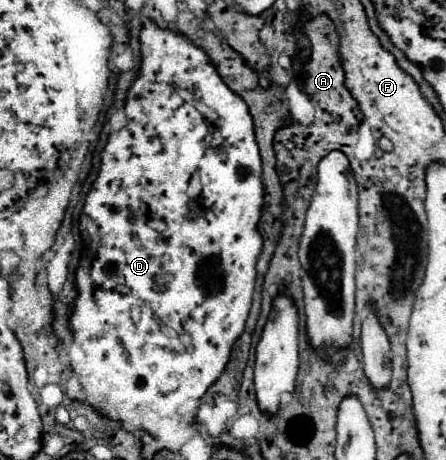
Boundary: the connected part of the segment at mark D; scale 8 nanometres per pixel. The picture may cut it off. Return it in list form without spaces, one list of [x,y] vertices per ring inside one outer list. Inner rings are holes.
[[[147,21],[147,25],[141,31],[141,53],[143,53],[143,61],[141,61],[141,71],[139,77],[133,81],[129,93],[127,93],[127,105],[125,105],[125,115],[127,115],[127,125],[109,135],[109,141],[101,153],[101,169],[99,175],[85,199],[83,214],[87,215],[97,223],[99,233],[101,233],[101,243],[97,249],[97,255],[91,263],[91,269],[77,269],[77,299],[73,303],[71,309],[71,331],[75,341],[81,345],[81,349],[87,355],[87,367],[91,371],[91,391],[87,395],[87,403],[93,405],[99,413],[115,419],[115,421],[123,421],[127,427],[141,427],[141,415],[173,415],[175,409],[185,401],[185,399],[201,399],[203,393],[207,391],[209,385],[215,383],[215,379],[219,377],[219,373],[223,373],[223,365],[227,363],[227,357],[231,355],[231,347],[235,343],[235,339],[243,333],[245,327],[245,319],[249,315],[251,309],[251,297],[253,297],[253,289],[255,289],[255,263],[257,257],[261,253],[263,247],[263,239],[257,231],[257,221],[261,215],[261,205],[263,205],[263,183],[261,183],[261,155],[259,155],[259,147],[253,135],[253,119],[249,115],[247,105],[243,103],[241,97],[235,97],[235,93],[231,93],[227,89],[227,85],[223,85],[219,73],[215,71],[215,67],[211,65],[211,61],[207,61],[207,55],[191,45],[183,35],[177,35],[175,31],[165,31],[155,27],[153,21]],[[193,173],[199,173],[201,181],[203,181],[203,201],[199,201],[207,215],[191,221],[187,217],[189,207],[187,207],[187,185],[193,177]],[[141,203],[147,205],[147,213],[141,213]],[[149,219],[157,219],[157,221],[165,221],[165,229],[157,231],[149,225]],[[115,287],[127,287],[129,293],[127,295],[119,295],[115,291]],[[137,305],[141,307],[141,319],[137,323],[131,321],[131,307]]]

